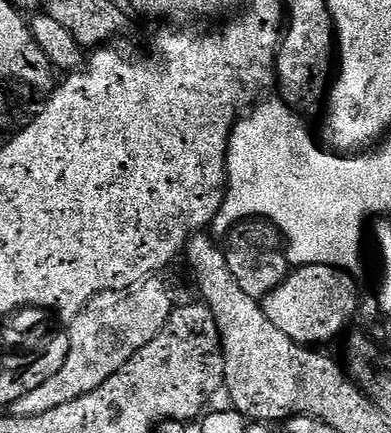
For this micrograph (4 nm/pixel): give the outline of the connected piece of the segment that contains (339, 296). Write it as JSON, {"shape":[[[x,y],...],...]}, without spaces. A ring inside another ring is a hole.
{"shape":[[[312,264],[311,266],[300,266],[291,269],[290,275],[280,283],[272,292],[268,292],[268,296],[261,299],[262,311],[264,316],[268,316],[268,320],[272,320],[272,324],[276,324],[276,328],[280,328],[280,332],[284,332],[284,336],[288,336],[292,340],[302,343],[304,346],[313,347],[315,344],[322,344],[318,342],[330,342],[337,334],[342,334],[346,330],[346,325],[353,320],[358,314],[358,286],[354,283],[355,275],[353,273],[337,270],[334,266],[321,266],[320,264]]]}

